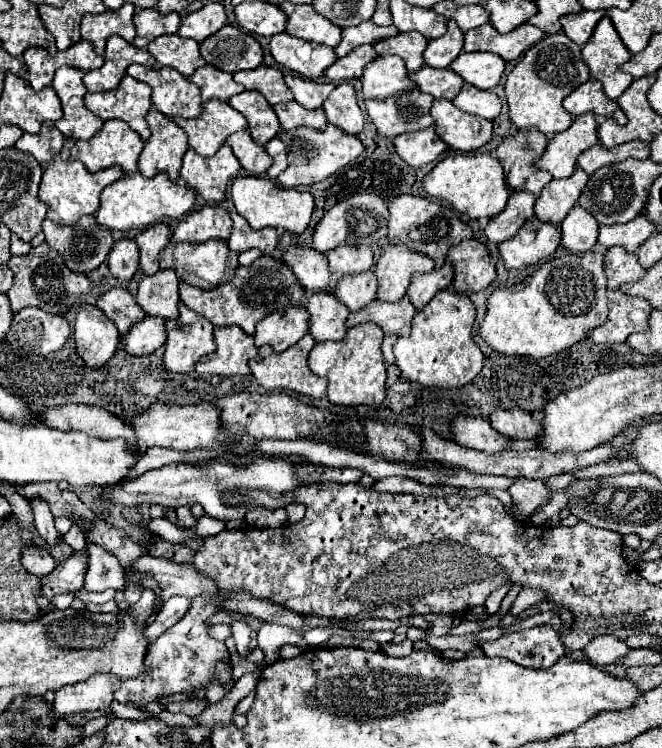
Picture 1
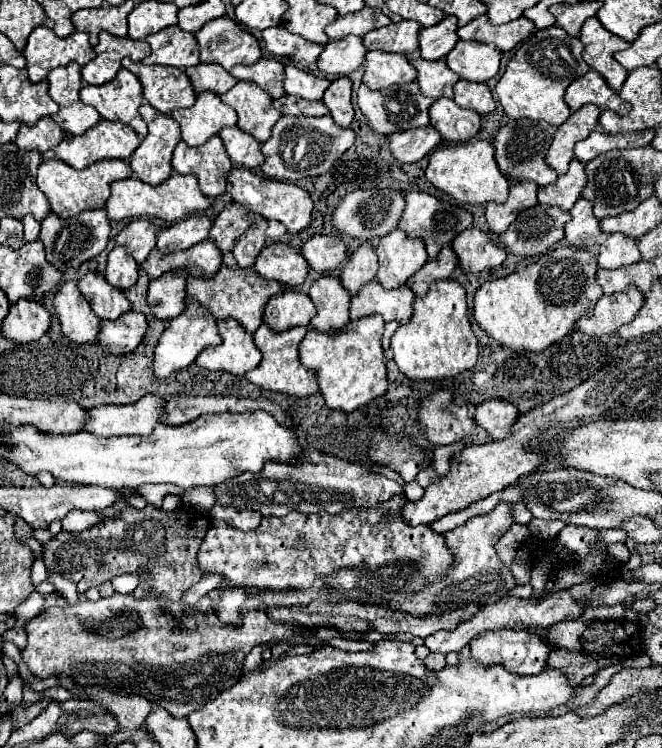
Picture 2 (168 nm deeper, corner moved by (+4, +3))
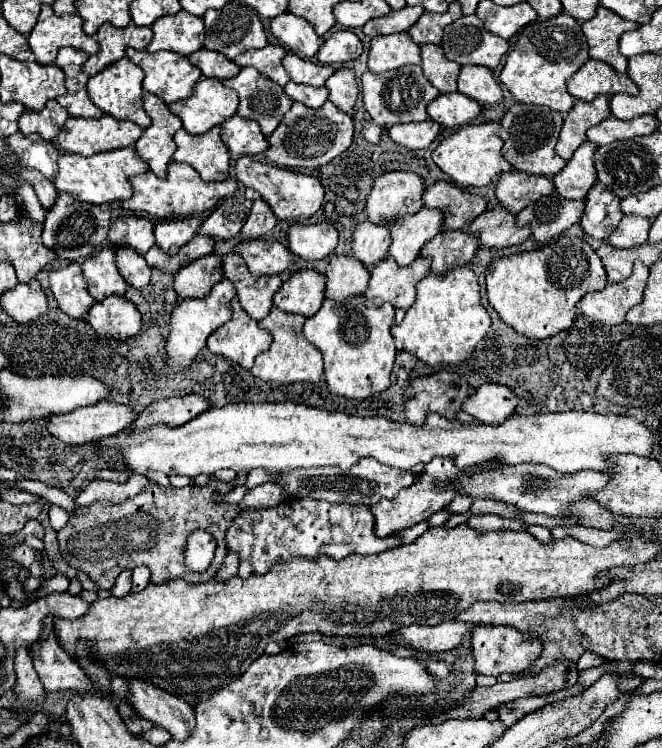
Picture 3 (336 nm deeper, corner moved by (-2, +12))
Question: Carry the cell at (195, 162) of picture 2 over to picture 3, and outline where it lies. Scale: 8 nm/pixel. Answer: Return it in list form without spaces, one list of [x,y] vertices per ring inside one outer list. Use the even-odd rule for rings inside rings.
[[[215,126],[199,136],[179,130],[175,134],[177,152],[173,160],[193,166],[203,176],[203,180],[227,180],[231,156],[219,132],[221,126]]]

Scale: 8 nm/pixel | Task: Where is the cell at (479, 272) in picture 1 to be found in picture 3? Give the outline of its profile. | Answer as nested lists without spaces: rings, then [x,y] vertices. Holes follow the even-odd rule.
[[[501,204],[477,216],[477,220],[469,224],[469,232],[477,232],[479,246],[491,250],[517,246],[529,238],[529,230],[517,228],[515,216],[503,210]]]

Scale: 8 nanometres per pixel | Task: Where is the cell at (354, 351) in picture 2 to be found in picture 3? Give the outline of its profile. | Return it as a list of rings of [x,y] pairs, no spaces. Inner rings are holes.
[[[363,294],[339,304],[325,300],[317,314],[309,316],[303,326],[303,336],[321,350],[325,360],[325,382],[331,394],[351,400],[365,400],[379,394],[391,384],[395,364],[395,340],[391,336],[395,308],[383,300],[369,302]]]

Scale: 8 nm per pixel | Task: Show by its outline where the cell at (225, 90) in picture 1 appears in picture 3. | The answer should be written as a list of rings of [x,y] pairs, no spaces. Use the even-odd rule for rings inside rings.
[[[201,48],[199,52],[191,54],[189,62],[193,66],[197,66],[203,72],[203,76],[207,76],[207,78],[225,80],[225,78],[231,78],[231,76],[239,74],[239,66],[235,62],[231,62],[223,54],[211,52],[207,48]]]

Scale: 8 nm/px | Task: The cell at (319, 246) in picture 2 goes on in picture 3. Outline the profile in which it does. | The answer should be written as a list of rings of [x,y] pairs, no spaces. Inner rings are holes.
[[[331,222],[309,224],[309,226],[293,224],[289,228],[287,240],[295,256],[303,260],[321,260],[335,250],[339,242],[339,232]]]

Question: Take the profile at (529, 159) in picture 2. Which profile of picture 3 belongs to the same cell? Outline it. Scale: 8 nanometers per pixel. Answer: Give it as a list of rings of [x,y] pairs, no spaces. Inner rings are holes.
[[[513,104],[501,120],[501,140],[503,140],[503,158],[521,172],[537,176],[555,176],[561,172],[565,162],[555,154],[557,136],[563,126],[563,116],[549,108],[535,108],[531,104]]]

